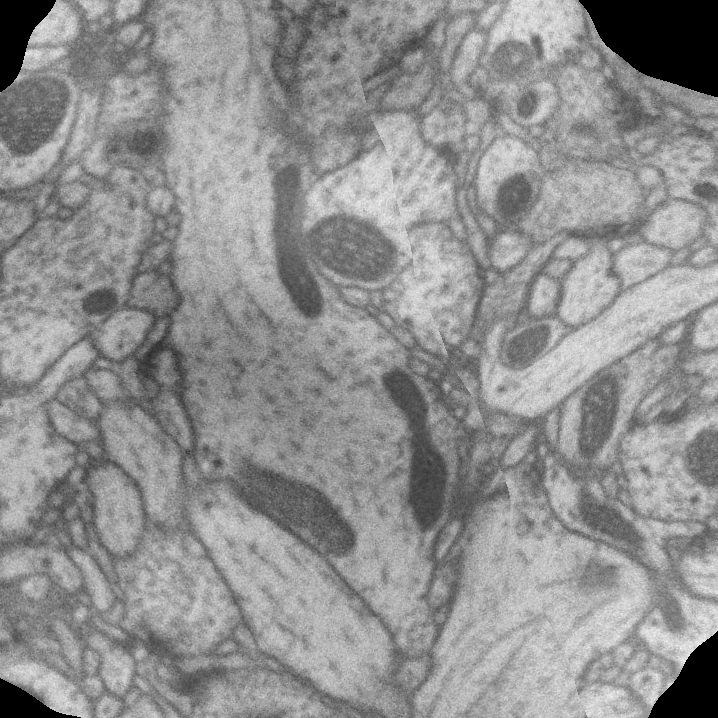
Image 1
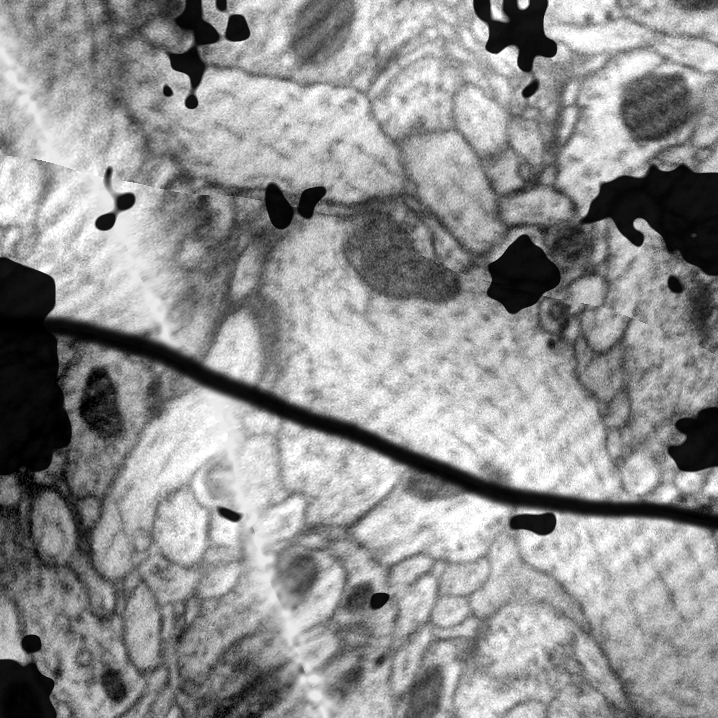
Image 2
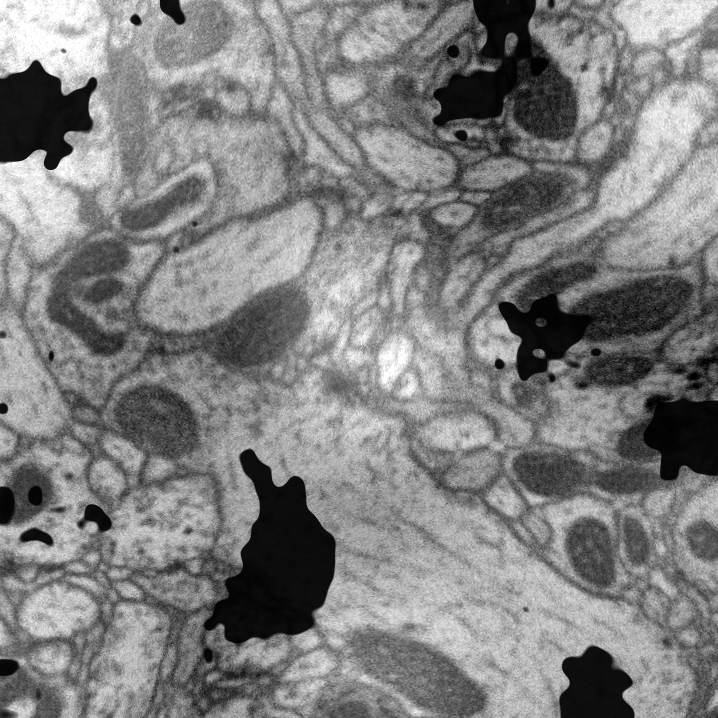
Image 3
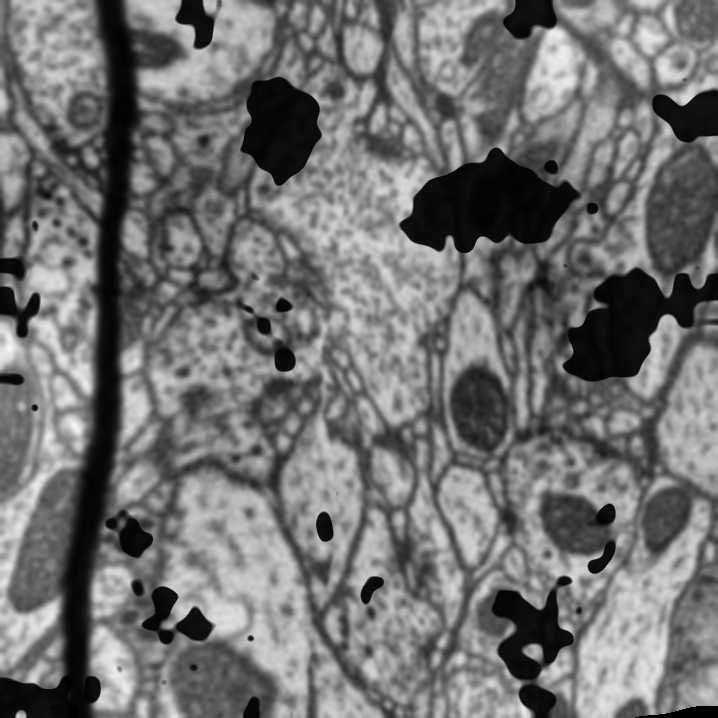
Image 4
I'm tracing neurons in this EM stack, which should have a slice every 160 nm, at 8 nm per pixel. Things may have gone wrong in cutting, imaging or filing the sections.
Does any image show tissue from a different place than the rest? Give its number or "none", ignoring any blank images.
4

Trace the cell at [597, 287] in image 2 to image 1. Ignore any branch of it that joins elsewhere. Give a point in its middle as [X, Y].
[119, 335]

